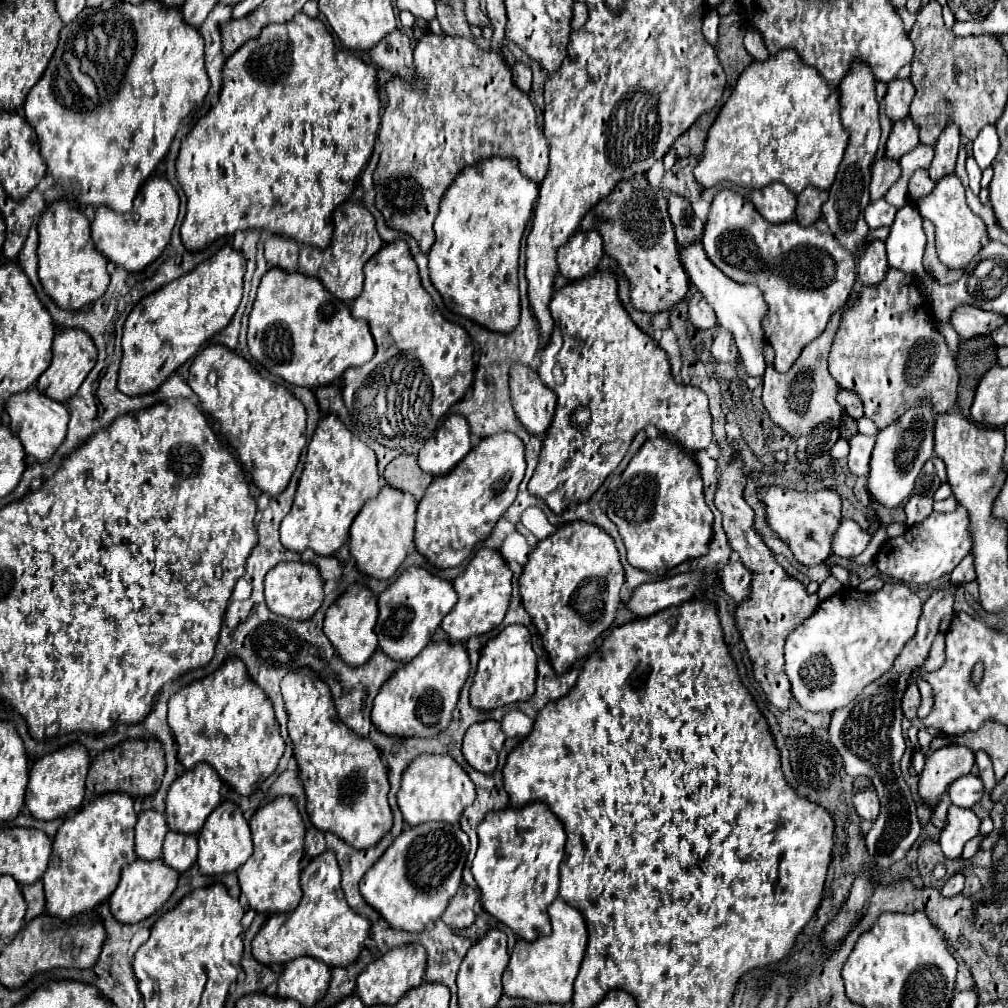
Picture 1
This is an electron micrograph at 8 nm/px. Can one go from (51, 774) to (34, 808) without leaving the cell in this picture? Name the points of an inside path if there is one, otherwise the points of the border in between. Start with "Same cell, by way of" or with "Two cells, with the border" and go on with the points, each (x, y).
Same cell, by way of (46, 792)

